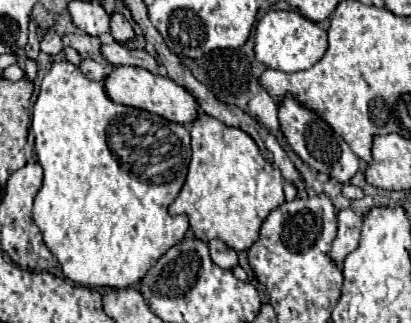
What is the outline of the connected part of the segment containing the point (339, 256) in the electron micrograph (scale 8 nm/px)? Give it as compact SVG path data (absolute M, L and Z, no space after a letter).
M345 208L339 212L339 232L333 240L331 258L339 264L345 260L353 248L357 248L357 240L361 238L361 214L357 214L351 208Z

